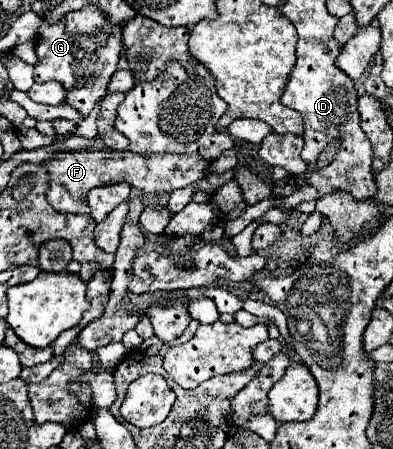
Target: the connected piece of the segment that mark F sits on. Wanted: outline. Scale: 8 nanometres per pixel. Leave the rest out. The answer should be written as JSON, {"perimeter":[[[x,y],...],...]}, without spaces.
{"perimeter":[[[95,150],[95,152],[57,152],[53,158],[45,160],[45,170],[49,174],[47,202],[63,212],[89,214],[89,208],[83,204],[85,194],[95,186],[111,186],[127,182],[133,188],[139,188],[147,194],[169,194],[173,190],[185,188],[201,180],[211,162],[199,156],[177,156],[177,154],[135,154],[135,152],[113,152],[113,150]]]}

